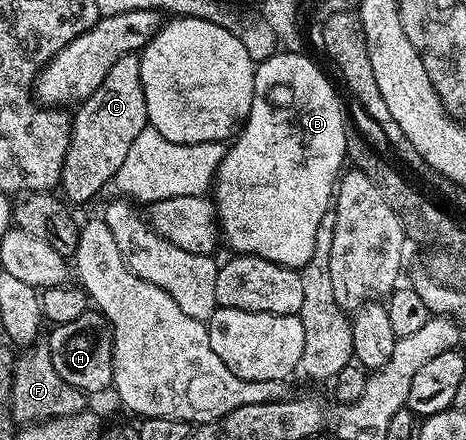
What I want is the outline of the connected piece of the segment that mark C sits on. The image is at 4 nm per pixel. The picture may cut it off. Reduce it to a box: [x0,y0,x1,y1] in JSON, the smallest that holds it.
[60,53,148,202]

